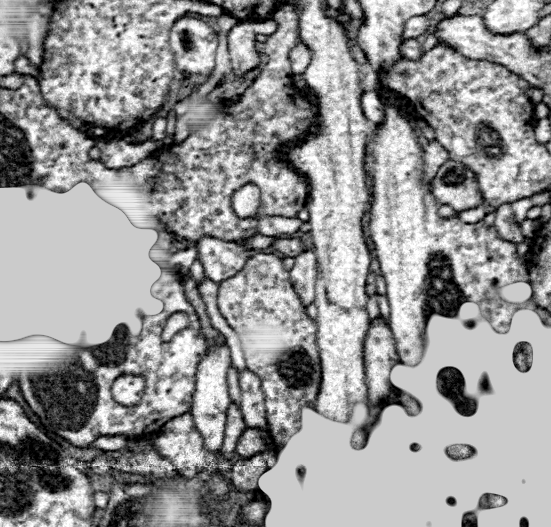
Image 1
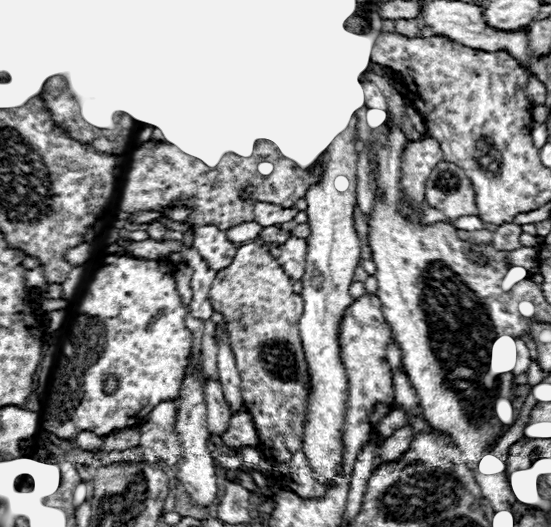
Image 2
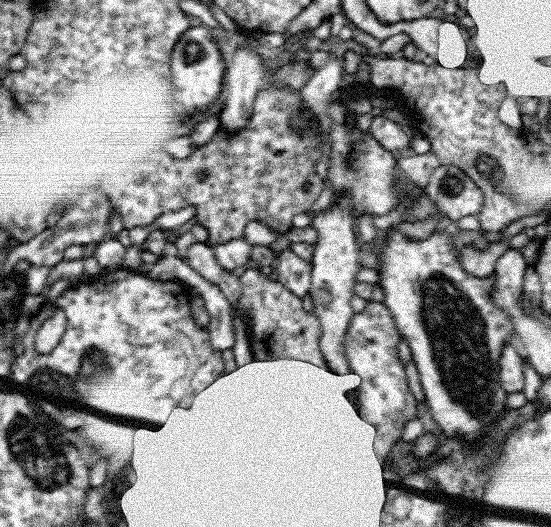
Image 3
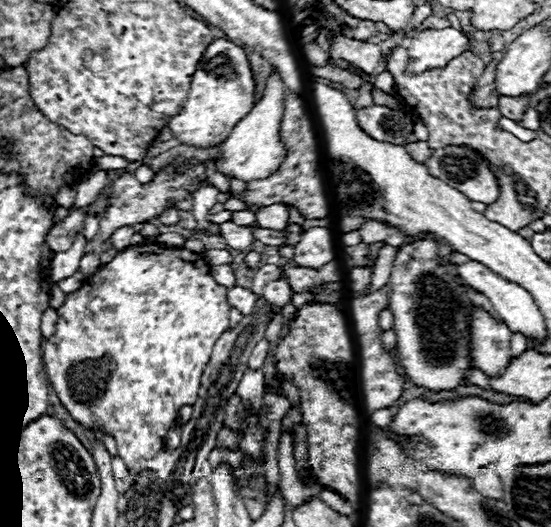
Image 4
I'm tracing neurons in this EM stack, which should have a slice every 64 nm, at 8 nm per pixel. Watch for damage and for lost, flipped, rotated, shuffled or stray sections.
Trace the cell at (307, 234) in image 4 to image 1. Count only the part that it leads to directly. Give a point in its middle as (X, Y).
(303, 277)

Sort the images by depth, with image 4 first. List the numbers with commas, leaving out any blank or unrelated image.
4, 3, 2, 1

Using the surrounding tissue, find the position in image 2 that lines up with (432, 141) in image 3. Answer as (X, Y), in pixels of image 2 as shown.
(433, 127)

